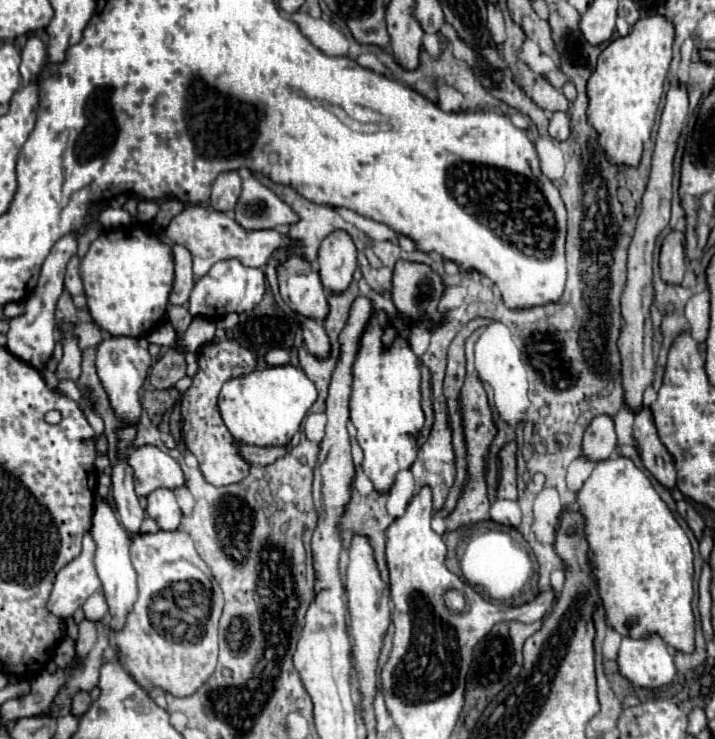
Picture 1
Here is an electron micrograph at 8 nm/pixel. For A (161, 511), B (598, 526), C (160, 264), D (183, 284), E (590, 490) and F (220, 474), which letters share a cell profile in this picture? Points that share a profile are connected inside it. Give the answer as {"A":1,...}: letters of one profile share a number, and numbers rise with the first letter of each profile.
{"A":1,"B":2,"C":3,"D":4,"E":2,"F":5}

